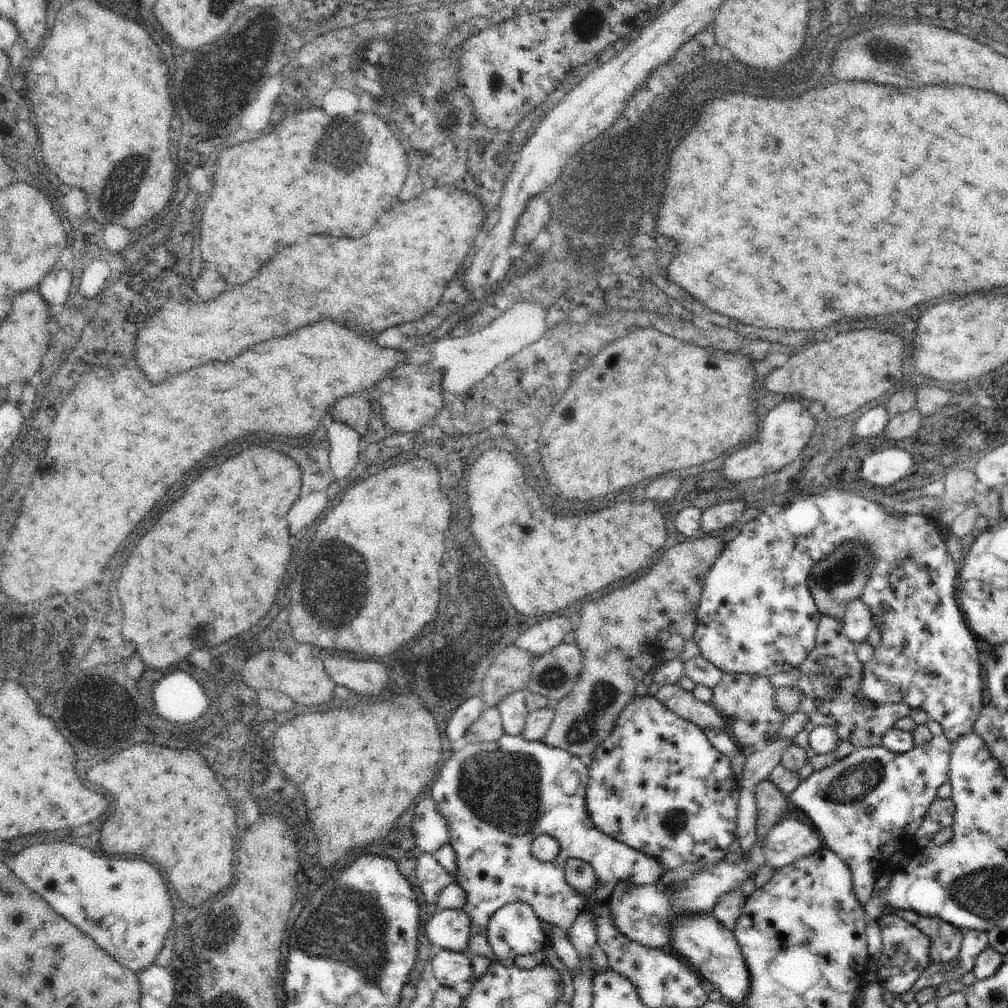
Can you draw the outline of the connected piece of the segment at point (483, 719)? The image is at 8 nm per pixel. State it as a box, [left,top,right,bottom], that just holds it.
[465,708,503,744]

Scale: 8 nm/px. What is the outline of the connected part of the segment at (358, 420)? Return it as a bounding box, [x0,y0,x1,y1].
[331,394,371,438]

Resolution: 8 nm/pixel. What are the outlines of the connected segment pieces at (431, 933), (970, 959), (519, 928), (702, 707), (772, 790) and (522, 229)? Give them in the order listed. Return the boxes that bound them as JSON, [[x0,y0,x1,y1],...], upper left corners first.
[[425,910,471,954],[899,930,989,1004],[487,902,547,962],[655,684,727,730],[753,778,789,842],[513,194,549,246]]

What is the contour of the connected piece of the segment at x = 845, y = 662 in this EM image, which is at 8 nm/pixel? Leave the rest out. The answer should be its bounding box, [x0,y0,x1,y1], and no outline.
[769,616,911,772]

